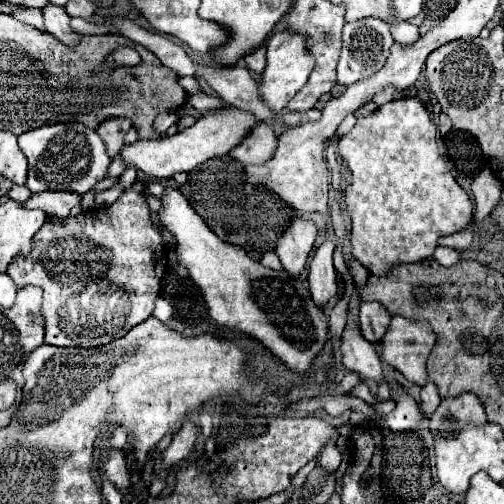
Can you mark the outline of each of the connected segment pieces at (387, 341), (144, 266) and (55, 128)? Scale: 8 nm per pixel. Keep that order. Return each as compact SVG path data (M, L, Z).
M401 316L391 318L381 346L381 358L399 370L407 380L423 386L427 380L427 356L435 344L435 334L427 324L407 320Z
M135 182L109 208L87 210L87 214L79 216L49 218L33 236L31 252L17 256L11 268L7 268L17 288L27 284L43 288L41 316L45 318L45 344L79 348L111 344L153 314L153 302L159 296L161 276L165 272L165 256L161 234L151 224L145 194L149 194L149 190L143 182Z
M77 122L45 124L41 128L23 132L19 136L19 148L29 160L27 188L31 192L65 190L65 192L77 192L83 196L99 180L105 178L111 162L111 158L105 152L105 144L97 136L97 132Z

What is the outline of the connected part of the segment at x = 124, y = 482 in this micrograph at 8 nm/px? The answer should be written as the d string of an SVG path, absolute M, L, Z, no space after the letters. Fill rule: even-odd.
M121 450L117 452L111 452L107 462L105 462L105 474L111 482L117 484L117 488L121 490L121 494L125 496L125 500L129 500L129 486L131 486L131 480L129 480L129 474L127 474L127 462L125 462L125 456Z

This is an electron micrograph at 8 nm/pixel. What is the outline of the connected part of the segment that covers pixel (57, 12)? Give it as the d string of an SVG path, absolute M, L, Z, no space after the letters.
M45 4L41 8L43 12L43 20L45 20L45 28L49 34L53 34L57 40L61 40L63 44L67 46L73 46L79 42L79 34L75 34L71 28L69 28L69 16L65 12L63 6L57 6L57 4Z

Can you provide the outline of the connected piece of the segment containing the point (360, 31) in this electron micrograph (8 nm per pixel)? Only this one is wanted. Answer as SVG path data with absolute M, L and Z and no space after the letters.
M363 18L355 22L347 22L343 28L343 50L337 66L337 82L341 86L349 86L353 82L359 82L371 74L375 74L383 62L389 56L389 48L393 46L393 36L389 30L389 24L379 18Z

